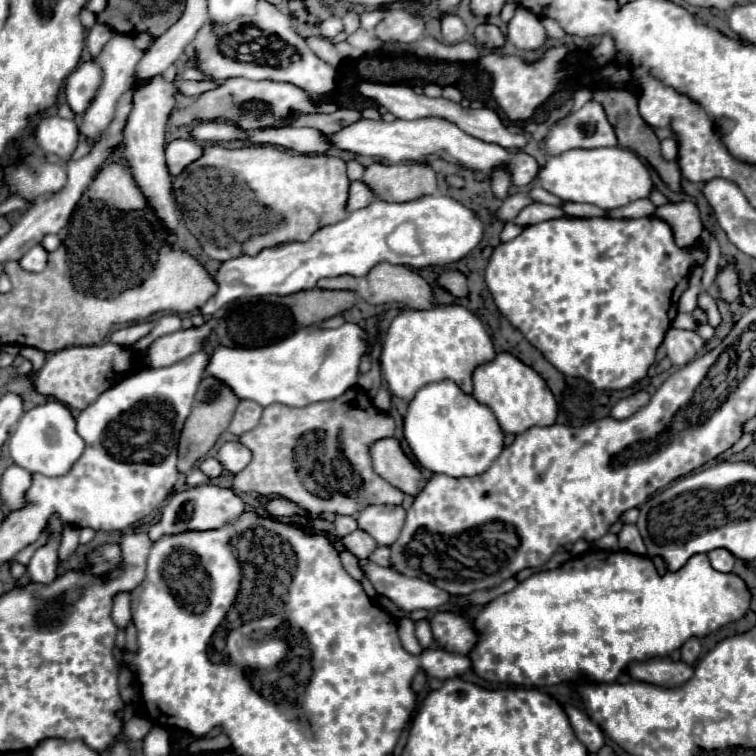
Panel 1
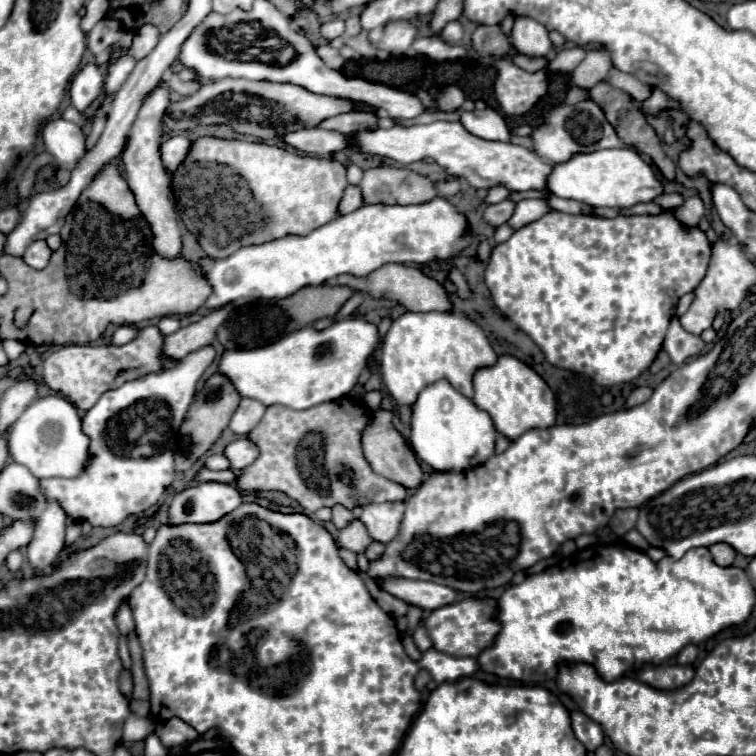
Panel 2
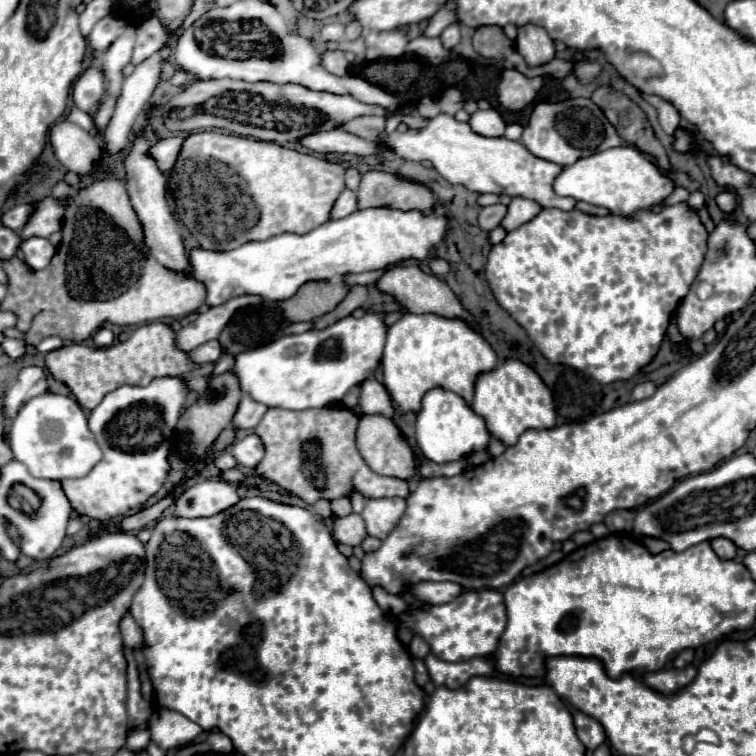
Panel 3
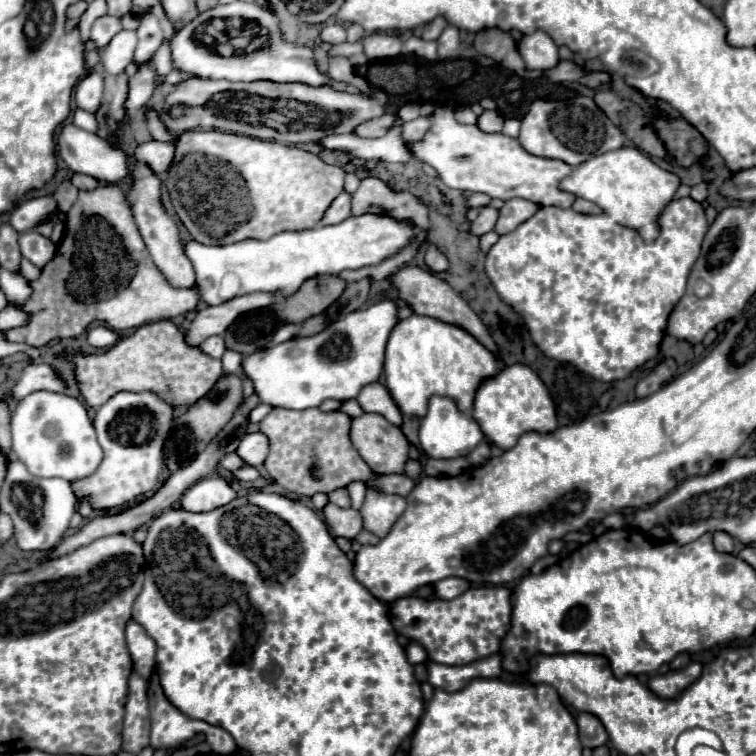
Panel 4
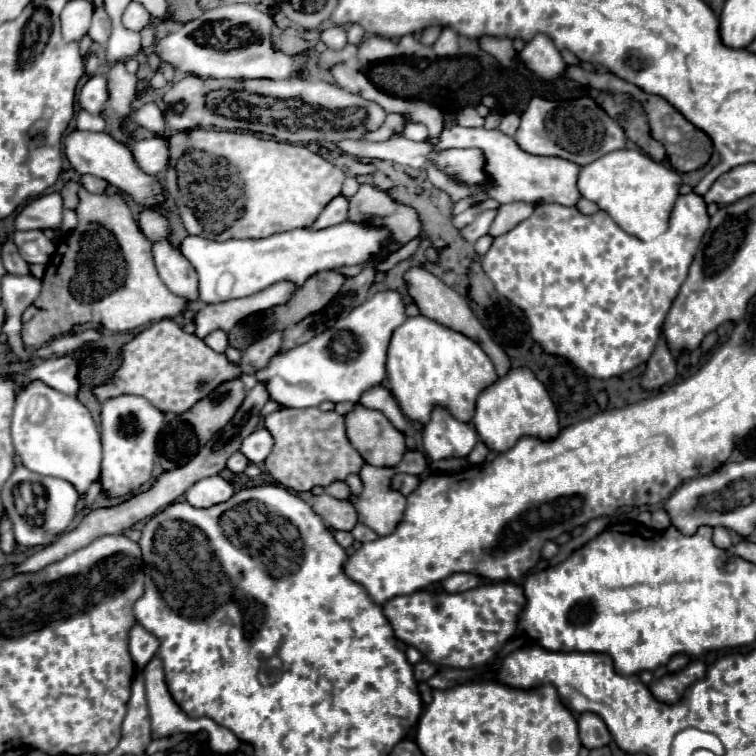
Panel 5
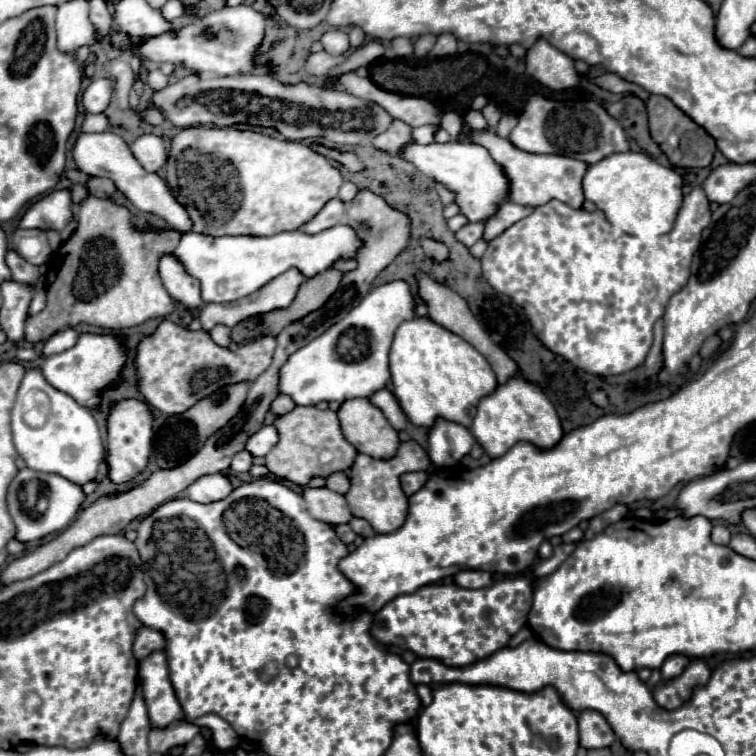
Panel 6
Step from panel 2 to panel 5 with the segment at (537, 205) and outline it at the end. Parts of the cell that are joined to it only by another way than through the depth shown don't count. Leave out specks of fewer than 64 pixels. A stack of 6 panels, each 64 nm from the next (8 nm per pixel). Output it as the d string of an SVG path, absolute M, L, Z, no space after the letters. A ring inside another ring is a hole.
M512 202L512 204L502 204L498 208L498 214L488 230L488 234L492 238L496 236L502 236L506 234L508 230L512 230L518 222L526 220L530 214L534 212L534 206L532 204L524 204L524 202Z

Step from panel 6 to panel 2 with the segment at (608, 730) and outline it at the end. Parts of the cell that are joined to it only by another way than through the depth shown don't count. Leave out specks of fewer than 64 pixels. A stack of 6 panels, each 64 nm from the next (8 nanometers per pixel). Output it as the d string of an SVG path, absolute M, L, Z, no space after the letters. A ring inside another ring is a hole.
M580 710L572 712L572 728L576 738L586 746L586 750L594 752L602 742L604 742L604 732L598 726L598 722L594 722L592 718L588 718L586 714L582 714Z

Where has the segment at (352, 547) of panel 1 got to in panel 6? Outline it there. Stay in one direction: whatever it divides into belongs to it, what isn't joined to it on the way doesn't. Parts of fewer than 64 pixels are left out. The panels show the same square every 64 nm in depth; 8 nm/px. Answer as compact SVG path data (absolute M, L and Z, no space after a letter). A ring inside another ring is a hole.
M304 486L302 488L302 498L308 506L310 516L314 516L322 522L328 522L332 526L350 522L350 518L352 518L350 508L346 506L346 498L342 494L336 494L336 492L328 490L326 486L322 486L322 488Z

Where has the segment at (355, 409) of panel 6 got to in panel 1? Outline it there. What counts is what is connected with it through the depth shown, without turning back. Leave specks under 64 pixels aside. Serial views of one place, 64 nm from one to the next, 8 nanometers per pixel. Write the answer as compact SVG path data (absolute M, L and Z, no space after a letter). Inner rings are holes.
M382 438L370 446L370 458L374 472L386 482L400 488L404 494L416 496L426 484L420 468L404 454L396 438Z

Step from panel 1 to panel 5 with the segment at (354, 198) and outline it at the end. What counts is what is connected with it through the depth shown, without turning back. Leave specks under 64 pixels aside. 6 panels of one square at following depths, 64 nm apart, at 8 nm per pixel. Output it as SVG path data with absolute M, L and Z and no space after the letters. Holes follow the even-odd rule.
M336 196L324 210L322 214L316 218L316 222L312 224L312 230L322 230L334 224L340 224L346 220L348 214L348 200L344 196Z

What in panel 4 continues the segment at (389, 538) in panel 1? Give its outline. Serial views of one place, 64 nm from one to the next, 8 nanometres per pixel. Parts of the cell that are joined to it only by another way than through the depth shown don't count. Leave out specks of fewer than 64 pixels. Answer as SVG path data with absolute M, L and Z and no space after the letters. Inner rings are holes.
M368 486L360 514L364 520L364 528L378 538L384 538L404 510L406 498L400 498L396 494L384 494L376 486Z

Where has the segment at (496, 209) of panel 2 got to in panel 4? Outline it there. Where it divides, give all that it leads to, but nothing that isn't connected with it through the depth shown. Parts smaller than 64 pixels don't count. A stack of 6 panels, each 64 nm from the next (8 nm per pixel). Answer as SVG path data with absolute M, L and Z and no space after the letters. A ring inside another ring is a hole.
M490 206L484 208L484 210L480 212L480 216L470 224L470 234L472 234L472 236L482 236L482 234L494 230L496 220L498 220L498 210L494 210L494 208L490 208Z

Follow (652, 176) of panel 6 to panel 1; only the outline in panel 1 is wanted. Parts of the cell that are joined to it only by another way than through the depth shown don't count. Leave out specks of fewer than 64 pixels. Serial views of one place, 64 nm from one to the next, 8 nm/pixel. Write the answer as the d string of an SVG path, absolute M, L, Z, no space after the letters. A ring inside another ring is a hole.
M596 148L596 150L570 150L558 158L550 158L540 170L538 182L564 202L588 202L604 210L626 206L634 200L648 198L654 184L648 168L628 148Z

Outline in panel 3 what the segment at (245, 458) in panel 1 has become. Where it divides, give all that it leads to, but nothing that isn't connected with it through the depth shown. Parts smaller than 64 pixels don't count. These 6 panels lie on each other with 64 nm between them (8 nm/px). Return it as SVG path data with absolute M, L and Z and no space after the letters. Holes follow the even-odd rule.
M246 434L242 440L238 440L232 450L234 458L238 460L240 466L246 468L254 468L262 458L264 458L264 444L260 440L260 436L256 434Z

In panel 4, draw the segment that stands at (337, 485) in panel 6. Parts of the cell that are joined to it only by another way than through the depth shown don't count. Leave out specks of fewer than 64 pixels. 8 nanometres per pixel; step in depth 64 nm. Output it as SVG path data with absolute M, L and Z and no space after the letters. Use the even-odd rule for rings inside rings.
M336 488L334 492L328 494L328 500L334 502L336 506L340 506L340 508L348 508L350 506L350 496L348 496L346 488Z

